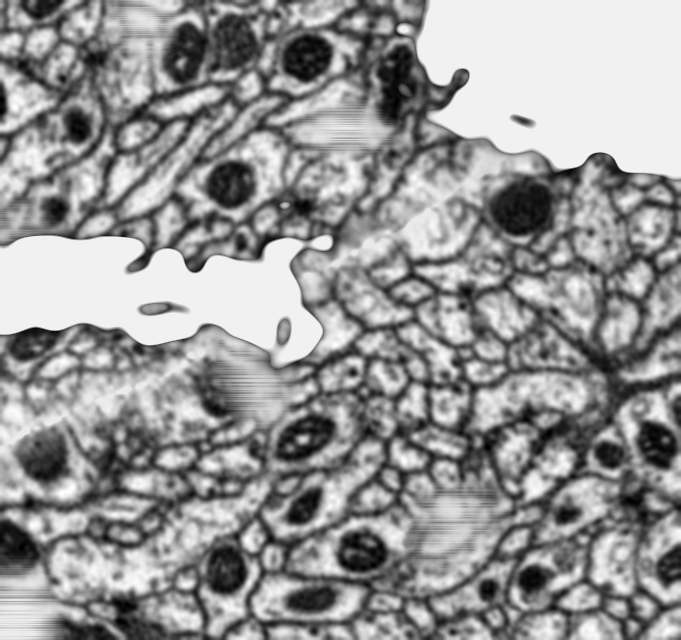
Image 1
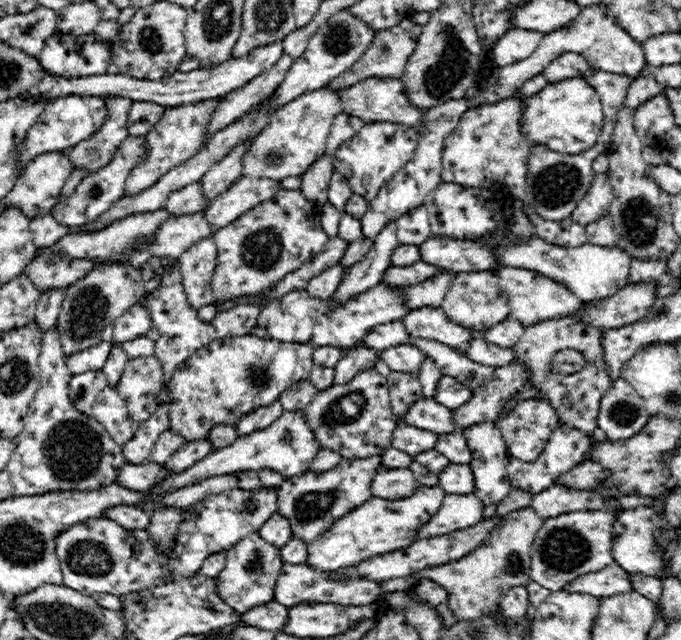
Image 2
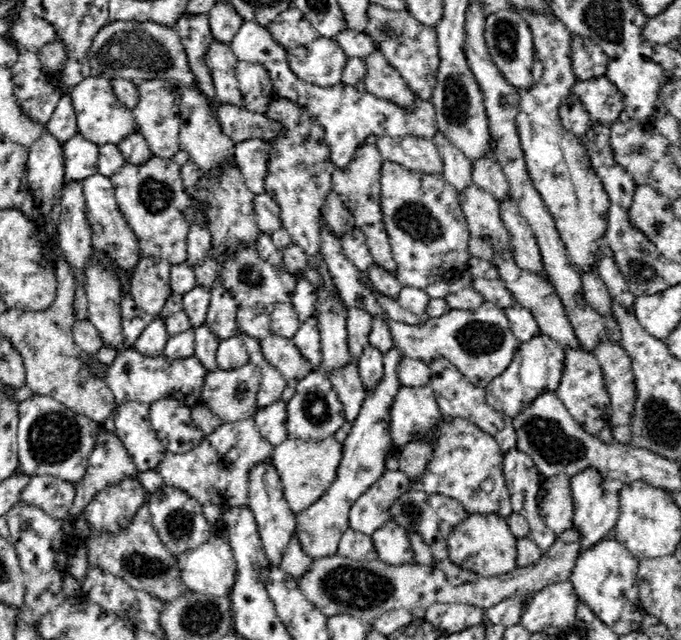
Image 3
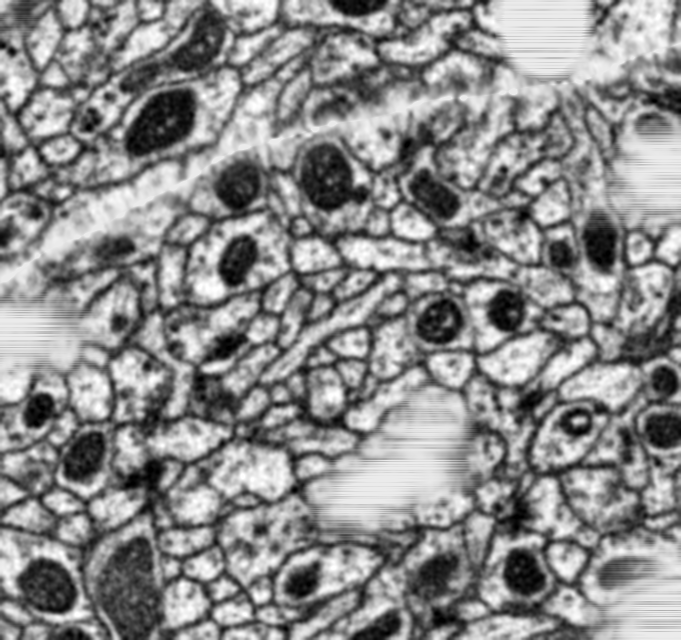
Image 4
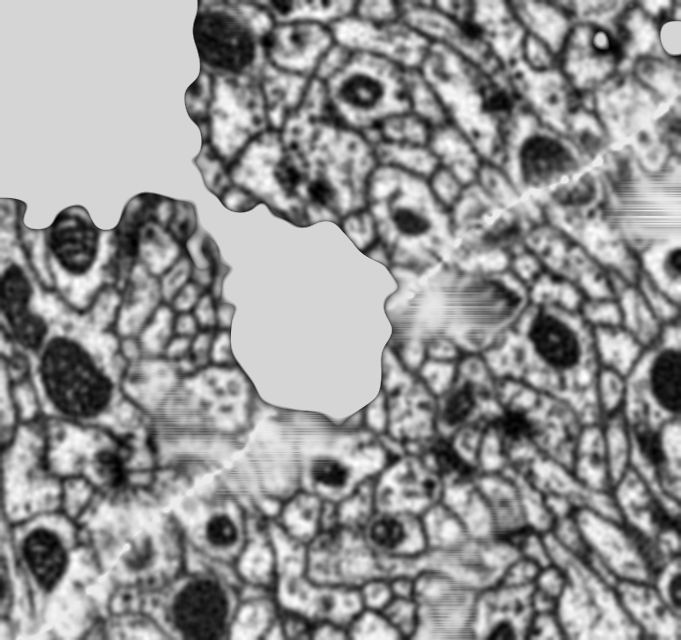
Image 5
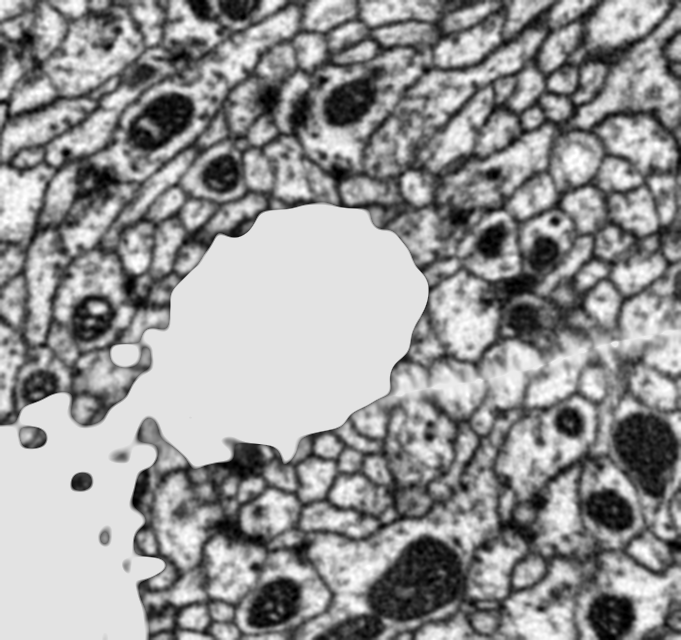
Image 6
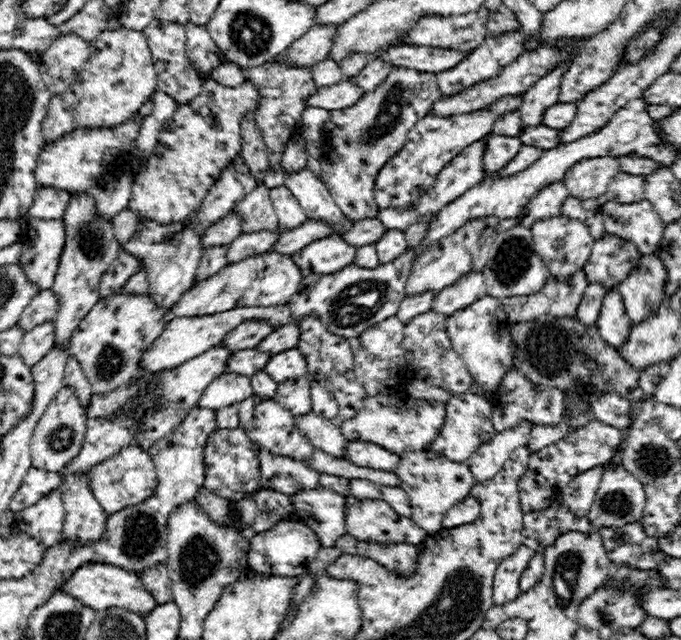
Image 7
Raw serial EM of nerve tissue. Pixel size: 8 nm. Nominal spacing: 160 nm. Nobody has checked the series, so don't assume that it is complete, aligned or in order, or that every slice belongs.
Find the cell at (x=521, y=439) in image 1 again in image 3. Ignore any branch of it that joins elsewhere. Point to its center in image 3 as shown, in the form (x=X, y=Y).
(x=170, y=420)

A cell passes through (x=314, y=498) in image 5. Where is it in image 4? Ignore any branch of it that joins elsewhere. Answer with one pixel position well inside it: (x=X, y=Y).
(x=571, y=322)

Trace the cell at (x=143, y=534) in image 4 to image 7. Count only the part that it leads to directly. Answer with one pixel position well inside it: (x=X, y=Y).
(x=117, y=639)

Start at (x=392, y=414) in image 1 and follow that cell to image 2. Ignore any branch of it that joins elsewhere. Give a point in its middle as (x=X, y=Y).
(x=405, y=389)

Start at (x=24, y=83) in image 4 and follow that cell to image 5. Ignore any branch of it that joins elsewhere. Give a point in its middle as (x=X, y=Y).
(x=644, y=39)

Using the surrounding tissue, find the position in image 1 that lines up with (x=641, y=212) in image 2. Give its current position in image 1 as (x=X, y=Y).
(x=591, y=234)

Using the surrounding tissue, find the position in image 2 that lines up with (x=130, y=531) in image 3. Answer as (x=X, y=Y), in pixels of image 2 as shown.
(x=632, y=455)

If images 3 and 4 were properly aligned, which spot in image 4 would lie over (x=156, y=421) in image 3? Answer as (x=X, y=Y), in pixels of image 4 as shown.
(x=489, y=473)

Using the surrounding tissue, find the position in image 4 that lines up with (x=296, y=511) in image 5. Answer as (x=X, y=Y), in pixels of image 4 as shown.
(x=548, y=345)

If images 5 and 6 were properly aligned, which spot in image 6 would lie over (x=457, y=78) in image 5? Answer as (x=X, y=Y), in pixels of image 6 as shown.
(x=80, y=225)

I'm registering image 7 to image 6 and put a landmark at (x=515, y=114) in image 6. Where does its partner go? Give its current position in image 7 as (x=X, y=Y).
(x=525, y=143)

